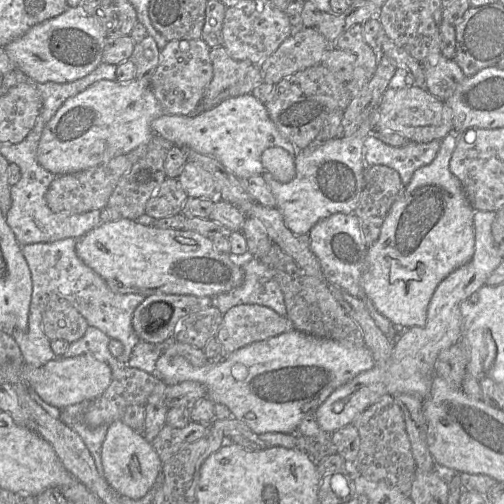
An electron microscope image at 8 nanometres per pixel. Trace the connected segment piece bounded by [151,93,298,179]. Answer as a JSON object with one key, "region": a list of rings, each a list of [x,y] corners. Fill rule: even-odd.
{"region":[[[251,93],[228,98],[198,115],[163,114],[152,121],[151,128],[154,134],[160,135],[172,145],[217,159],[239,179],[266,172],[261,156],[267,148],[281,147],[293,156],[298,151],[270,119],[265,104]]]}

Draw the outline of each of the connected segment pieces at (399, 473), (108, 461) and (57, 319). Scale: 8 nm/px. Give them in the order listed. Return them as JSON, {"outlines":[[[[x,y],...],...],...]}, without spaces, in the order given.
{"outlines":[[[[384,395],[356,416],[352,424],[360,436],[356,461],[350,464],[355,475],[370,481],[386,482],[410,497],[416,466],[406,433],[404,417],[392,395]]],[[[122,419],[109,424],[101,448],[103,477],[108,485],[119,495],[131,499],[142,498],[154,484],[162,469],[160,460],[152,443],[143,434],[126,425]]],[[[53,294],[46,305],[42,316],[42,329],[48,339],[65,340],[69,344],[82,338],[89,327],[79,311],[60,294]]]]}

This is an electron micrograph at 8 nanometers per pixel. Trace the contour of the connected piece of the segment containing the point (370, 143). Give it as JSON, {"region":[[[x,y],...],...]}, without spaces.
{"region":[[[369,135],[365,138],[363,147],[366,168],[374,165],[392,168],[399,173],[403,185],[406,186],[418,168],[435,159],[440,140],[428,143],[409,141],[404,146],[394,147]]]}

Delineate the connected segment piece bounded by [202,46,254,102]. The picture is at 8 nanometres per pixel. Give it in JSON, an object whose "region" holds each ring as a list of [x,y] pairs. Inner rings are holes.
{"region":[[[223,46],[212,48],[210,59],[213,66],[213,78],[202,102],[206,99],[214,99],[222,91],[236,84],[254,66],[249,60],[238,61],[231,58]]]}

